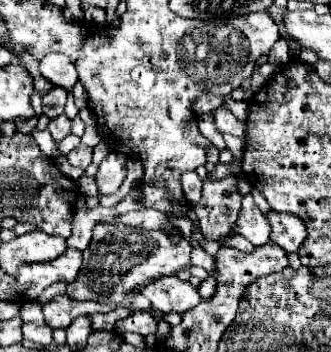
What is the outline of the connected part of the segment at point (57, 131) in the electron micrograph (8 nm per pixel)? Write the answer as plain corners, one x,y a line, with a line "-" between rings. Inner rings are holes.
57,115
57,117
49,119
47,129
49,129
53,141
61,141
71,133
71,121
65,115

